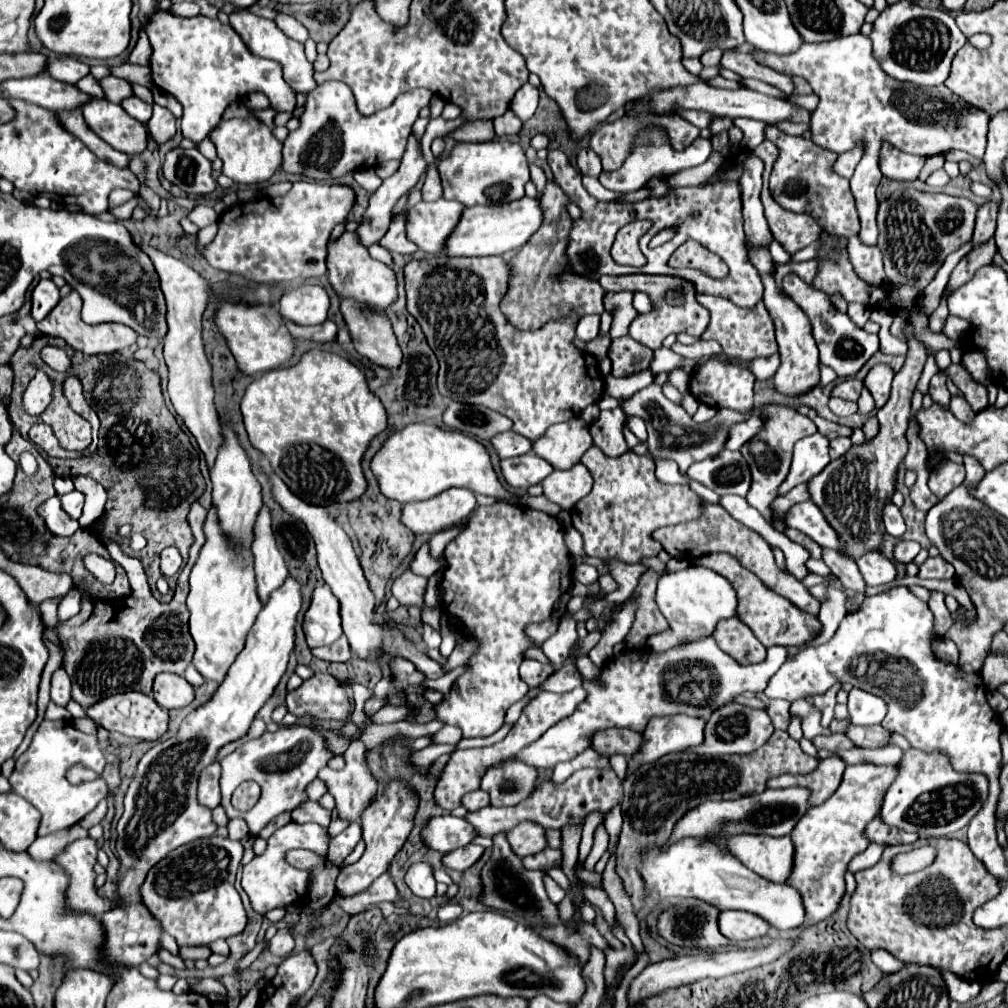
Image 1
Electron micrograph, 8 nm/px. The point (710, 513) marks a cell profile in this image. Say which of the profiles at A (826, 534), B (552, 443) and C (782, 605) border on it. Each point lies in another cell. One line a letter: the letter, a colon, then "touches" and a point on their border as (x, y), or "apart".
A: apart
B: apart
C: touches (759, 580)

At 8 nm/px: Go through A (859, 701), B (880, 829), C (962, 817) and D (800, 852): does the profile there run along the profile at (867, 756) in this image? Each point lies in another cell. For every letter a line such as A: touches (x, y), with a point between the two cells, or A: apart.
A: apart
B: apart
C: touches (901, 758)
D: touches (873, 763)

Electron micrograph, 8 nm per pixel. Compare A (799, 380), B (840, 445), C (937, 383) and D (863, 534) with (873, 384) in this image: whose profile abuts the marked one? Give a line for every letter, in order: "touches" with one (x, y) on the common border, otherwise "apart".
A: apart
B: apart
C: apart
D: touches (889, 393)

